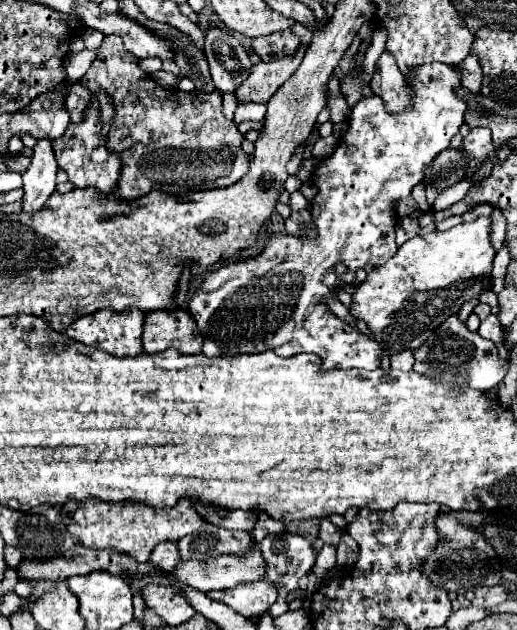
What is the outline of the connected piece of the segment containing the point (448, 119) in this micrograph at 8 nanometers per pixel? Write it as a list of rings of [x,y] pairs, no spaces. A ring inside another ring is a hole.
[[[429,63],[429,65],[425,65],[425,67],[419,67],[419,71],[415,71],[415,79],[411,79],[409,85],[411,85],[411,89],[415,91],[415,105],[413,105],[409,111],[405,111],[405,113],[399,113],[399,115],[387,113],[387,111],[383,109],[381,99],[375,97],[375,95],[373,95],[373,97],[363,97],[363,99],[359,99],[359,101],[355,103],[355,107],[351,107],[351,115],[347,117],[349,129],[347,129],[345,135],[341,137],[341,141],[339,141],[337,149],[333,151],[333,155],[329,155],[327,159],[321,159],[319,165],[317,165],[317,169],[313,171],[313,181],[315,181],[315,185],[319,187],[315,199],[311,201],[311,215],[313,215],[315,225],[317,225],[317,231],[319,231],[317,239],[297,239],[297,237],[291,237],[291,235],[287,235],[287,233],[271,235],[271,237],[267,239],[265,251],[263,251],[259,257],[247,259],[247,261],[229,263],[227,267],[215,271],[215,273],[209,273],[209,275],[205,277],[205,281],[201,283],[199,293],[197,293],[197,295],[191,299],[191,303],[189,303],[189,313],[193,315],[197,327],[199,327],[201,335],[203,335],[203,355],[207,355],[207,357],[233,357],[233,355],[245,355],[245,353],[253,355],[253,353],[261,353],[261,351],[265,351],[265,349],[275,349],[275,347],[279,347],[279,337],[299,337],[299,339],[297,339],[297,347],[293,345],[293,349],[289,349],[289,355],[295,353],[295,351],[297,351],[297,353],[299,353],[299,351],[315,353],[315,355],[319,355],[321,361],[323,361],[323,363],[321,363],[321,369],[359,368],[373,371],[380,367],[382,358],[381,345],[375,340],[371,340],[360,332],[355,331],[355,329],[351,329],[351,327],[349,327],[345,321],[341,321],[339,317],[335,317],[335,315],[329,311],[329,307],[323,303],[323,299],[327,299],[327,297],[329,297],[329,299],[337,299],[337,293],[343,289],[343,285],[355,283],[355,273],[357,273],[357,269],[363,269],[365,265],[379,267],[379,265],[383,265],[385,261],[389,261],[389,259],[395,255],[395,251],[397,251],[397,245],[395,245],[395,213],[393,213],[393,205],[391,205],[391,203],[393,203],[393,201],[399,201],[399,199],[403,199],[403,197],[407,197],[407,195],[411,193],[411,189],[423,179],[423,165],[429,163],[439,151],[447,149],[449,143],[451,143],[451,137],[457,135],[459,129],[461,129],[461,125],[465,123],[465,113],[467,113],[469,107],[467,107],[467,101],[455,91],[455,89],[461,87],[461,71],[459,71],[459,69],[453,69],[453,67],[443,65],[443,63]],[[339,261],[349,267],[349,271],[347,271],[343,277],[341,277],[341,275],[335,275],[335,271],[331,269],[331,267],[333,267],[335,263],[339,263]]]

